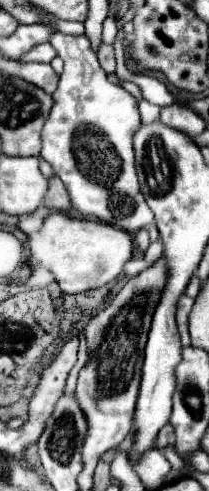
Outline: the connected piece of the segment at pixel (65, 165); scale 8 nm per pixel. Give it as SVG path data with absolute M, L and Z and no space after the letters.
M55 32L49 44L63 58L65 70L61 74L59 88L53 92L53 100L55 100L53 110L43 126L41 158L55 168L57 176L67 186L73 208L79 214L95 216L111 226L127 230L129 234L133 234L139 228L147 228L149 224L153 224L153 214L139 190L135 160L133 160L133 142L131 142L135 128L139 128L141 124L135 98L121 86L109 82L105 70L101 68L95 52L89 46L87 36L67 36L67 34Z

